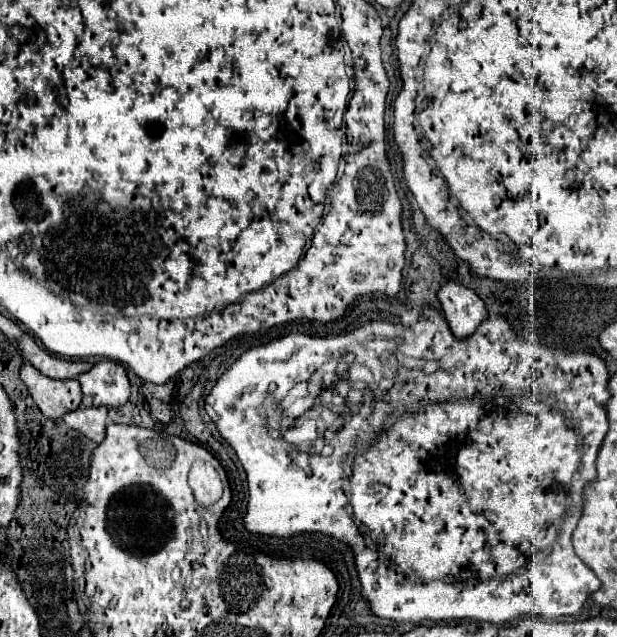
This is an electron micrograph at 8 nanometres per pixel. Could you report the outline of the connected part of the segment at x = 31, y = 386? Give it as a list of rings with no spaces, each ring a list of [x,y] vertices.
[[[23,363],[21,379],[41,413],[49,419],[61,419],[65,413],[71,413],[71,409],[77,409],[81,403],[81,387],[75,379],[49,379],[29,363]]]

